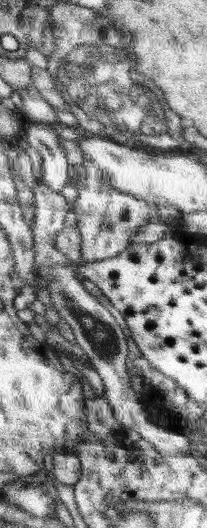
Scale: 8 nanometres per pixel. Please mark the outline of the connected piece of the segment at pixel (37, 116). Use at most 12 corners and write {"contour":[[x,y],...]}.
{"contour":[[32,85],[17,89],[19,113],[40,124],[57,124],[54,106]]}

